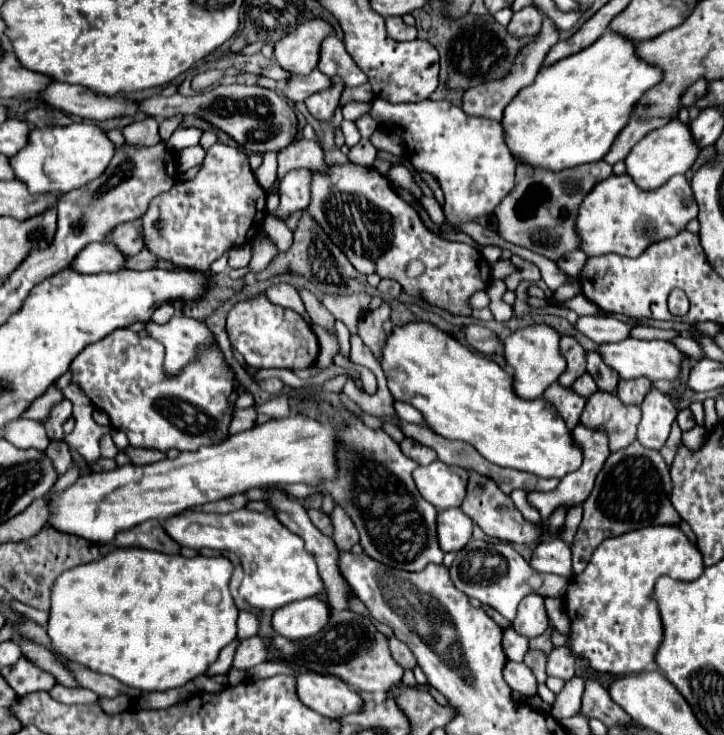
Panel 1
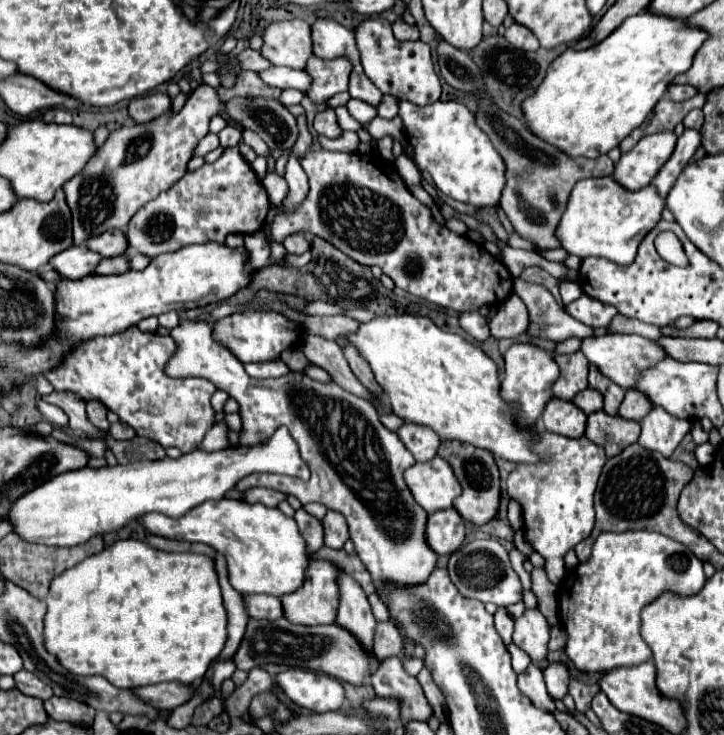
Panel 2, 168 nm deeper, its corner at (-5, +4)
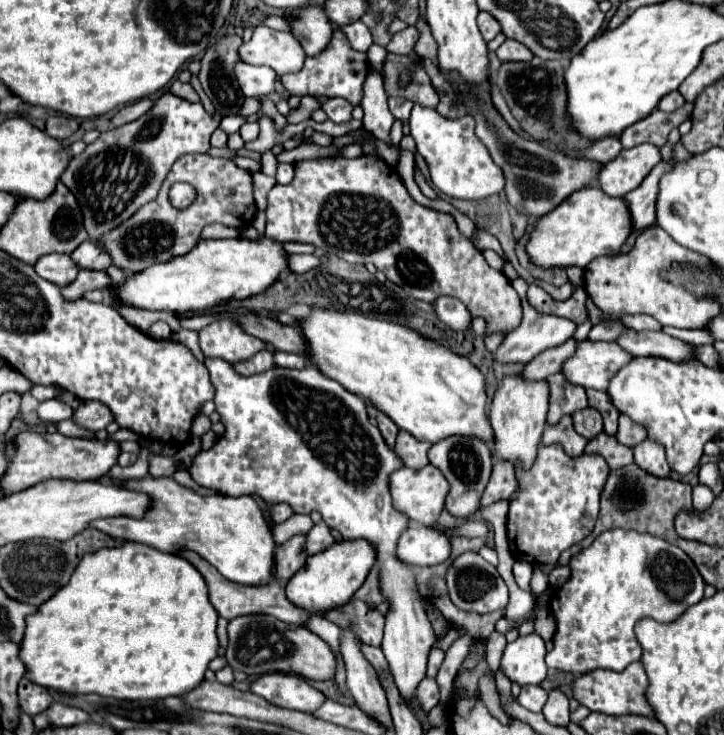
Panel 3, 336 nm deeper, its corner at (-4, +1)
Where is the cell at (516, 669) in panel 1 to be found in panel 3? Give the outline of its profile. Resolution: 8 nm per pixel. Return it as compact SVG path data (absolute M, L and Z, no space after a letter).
M525 686L525 688L521 688L517 702L531 712L541 712L547 702L547 692L541 686Z

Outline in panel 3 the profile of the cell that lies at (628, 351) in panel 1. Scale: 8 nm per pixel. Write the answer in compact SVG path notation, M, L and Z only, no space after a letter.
M583 340L577 344L575 354L567 358L561 366L561 374L567 382L575 386L605 390L609 374L615 374L625 362L633 358L625 354L615 342L591 342Z

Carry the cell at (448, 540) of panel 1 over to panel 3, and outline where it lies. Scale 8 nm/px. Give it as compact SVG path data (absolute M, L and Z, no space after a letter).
M409 526L397 542L397 558L409 566L435 566L449 558L449 538L425 526Z

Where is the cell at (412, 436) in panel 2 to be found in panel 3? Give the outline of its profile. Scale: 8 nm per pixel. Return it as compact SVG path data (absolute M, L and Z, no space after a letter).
M401 430L397 436L397 444L395 444L395 454L403 460L403 464L407 468L423 468L429 464L427 460L427 452L429 452L431 444L413 438L409 432Z

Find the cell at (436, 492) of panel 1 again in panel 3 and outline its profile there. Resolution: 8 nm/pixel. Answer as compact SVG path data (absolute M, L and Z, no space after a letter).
M427 464L421 470L413 468L399 468L389 476L389 492L393 498L395 510L405 514L409 520L415 520L423 526L435 524L439 518L443 506L445 506L445 494L449 492L449 484L445 482L445 476L431 464Z

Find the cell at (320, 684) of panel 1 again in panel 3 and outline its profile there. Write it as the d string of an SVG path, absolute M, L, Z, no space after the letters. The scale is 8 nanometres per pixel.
M277 672L263 674L261 678L253 680L249 692L265 698L273 706L299 712L313 712L325 700L325 696L311 684L307 684L303 678L297 678L295 674Z

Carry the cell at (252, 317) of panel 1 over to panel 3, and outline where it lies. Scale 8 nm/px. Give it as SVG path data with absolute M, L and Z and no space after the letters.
M213 320L209 326L199 330L199 348L205 358L221 358L235 364L263 350L265 342L237 330L237 326L229 326L229 322Z

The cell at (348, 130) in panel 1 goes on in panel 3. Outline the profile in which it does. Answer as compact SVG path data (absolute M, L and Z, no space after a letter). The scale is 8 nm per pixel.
M331 98L323 104L323 110L327 112L329 120L340 124L351 120L351 110L353 106L349 102L345 102L343 98Z

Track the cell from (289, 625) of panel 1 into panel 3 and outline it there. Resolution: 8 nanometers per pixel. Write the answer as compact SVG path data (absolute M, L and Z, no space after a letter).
M341 540L333 542L327 550L307 558L305 566L287 582L287 598L293 604L299 604L303 610L309 610L313 616L321 616L333 606L341 606L359 590L365 582L369 570L375 566L377 550L369 540Z

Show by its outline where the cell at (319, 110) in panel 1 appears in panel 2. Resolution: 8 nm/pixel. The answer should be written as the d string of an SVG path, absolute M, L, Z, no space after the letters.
M312 57L310 63L306 65L306 71L314 79L314 83L306 95L314 103L324 105L332 95L348 89L348 75L350 75L352 67L350 67L348 59L322 61L318 57Z

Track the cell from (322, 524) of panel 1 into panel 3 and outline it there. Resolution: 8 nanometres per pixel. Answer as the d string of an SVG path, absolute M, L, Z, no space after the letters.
M293 536L285 544L277 546L273 578L289 580L305 564L307 554L303 550L303 544L305 544L305 536Z

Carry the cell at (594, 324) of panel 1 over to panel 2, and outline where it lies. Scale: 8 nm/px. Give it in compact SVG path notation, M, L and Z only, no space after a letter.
M514 279L514 293L526 303L530 311L528 333L534 337L544 337L550 341L564 341L570 337L586 339L594 335L592 327L570 317L564 309L554 303L554 297L542 285L526 283L522 279Z

